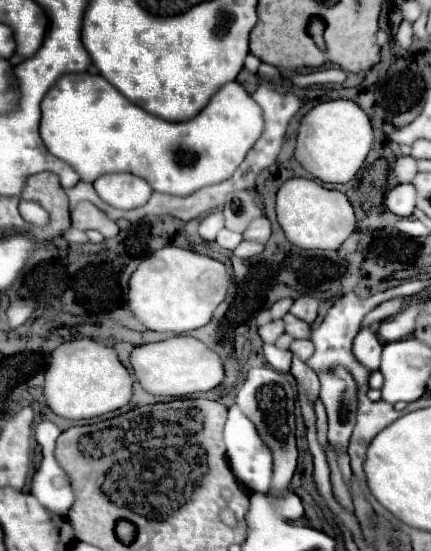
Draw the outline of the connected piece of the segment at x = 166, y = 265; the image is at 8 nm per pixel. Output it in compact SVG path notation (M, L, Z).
M165 246L165 248L157 250L157 252L153 252L149 258L145 258L139 264L139 268L133 272L133 276L129 280L127 306L145 324L147 330L183 334L183 332L191 332L195 328L201 328L201 326L209 324L209 320L213 318L215 308L227 296L229 282L231 282L231 276L229 276L229 272L227 272L227 268L225 268L223 262L219 262L215 258L209 258L205 254L197 254L197 252L185 250L185 248Z

